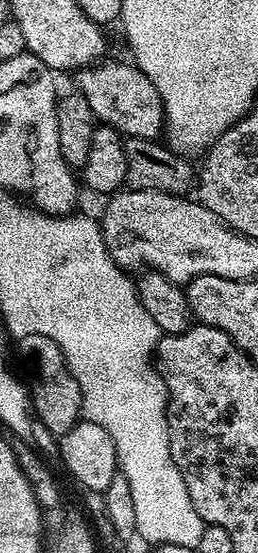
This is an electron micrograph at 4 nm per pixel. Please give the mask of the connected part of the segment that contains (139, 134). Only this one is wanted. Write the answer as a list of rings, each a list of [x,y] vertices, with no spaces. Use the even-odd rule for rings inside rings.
[[[99,61],[77,72],[77,94],[83,95],[99,124],[115,127],[118,134],[132,139],[158,139],[164,131],[162,98],[144,72],[133,62]]]

